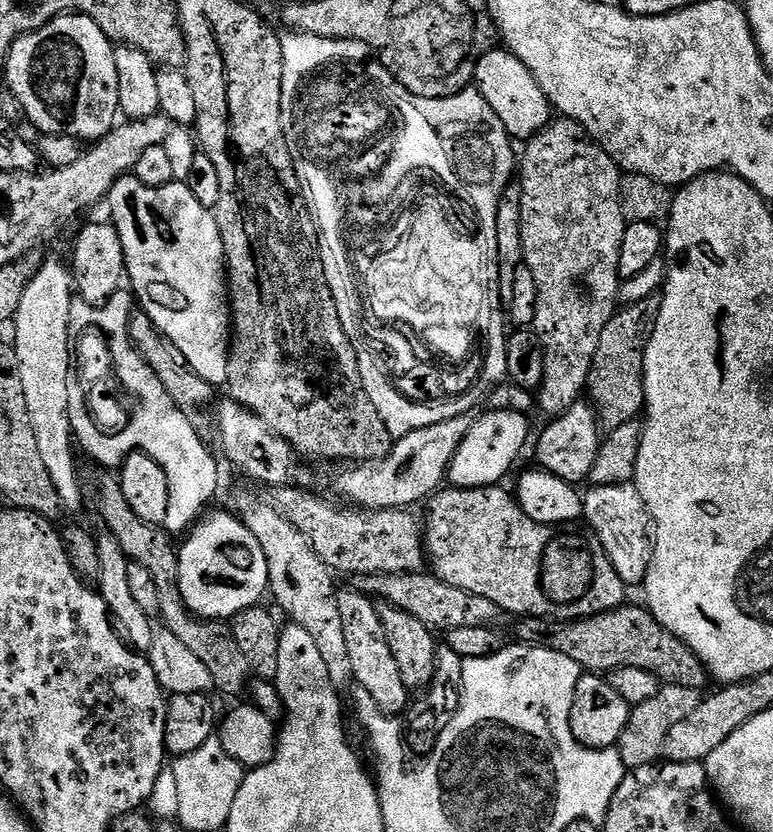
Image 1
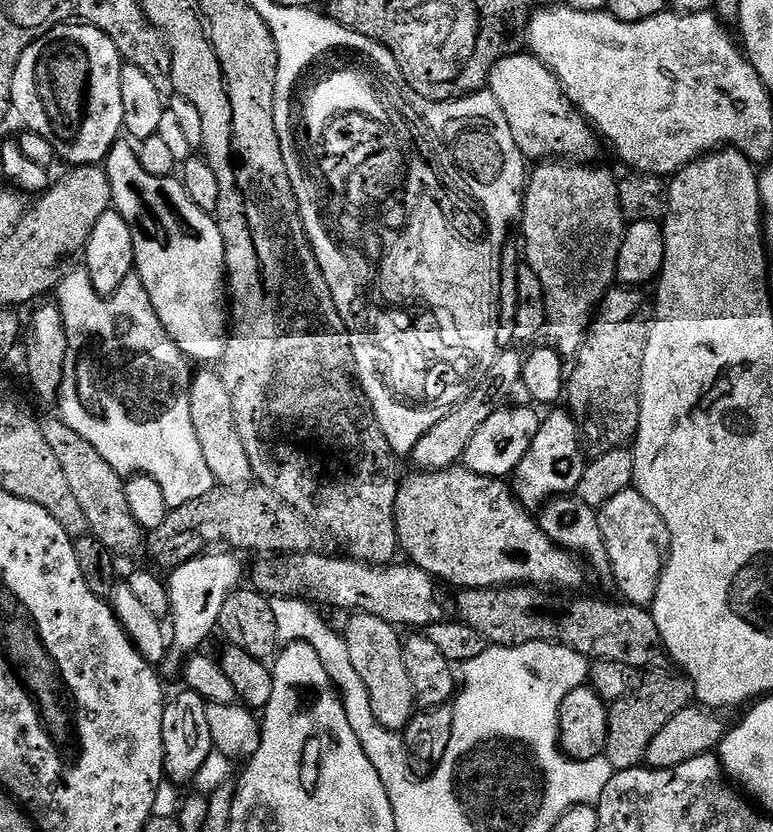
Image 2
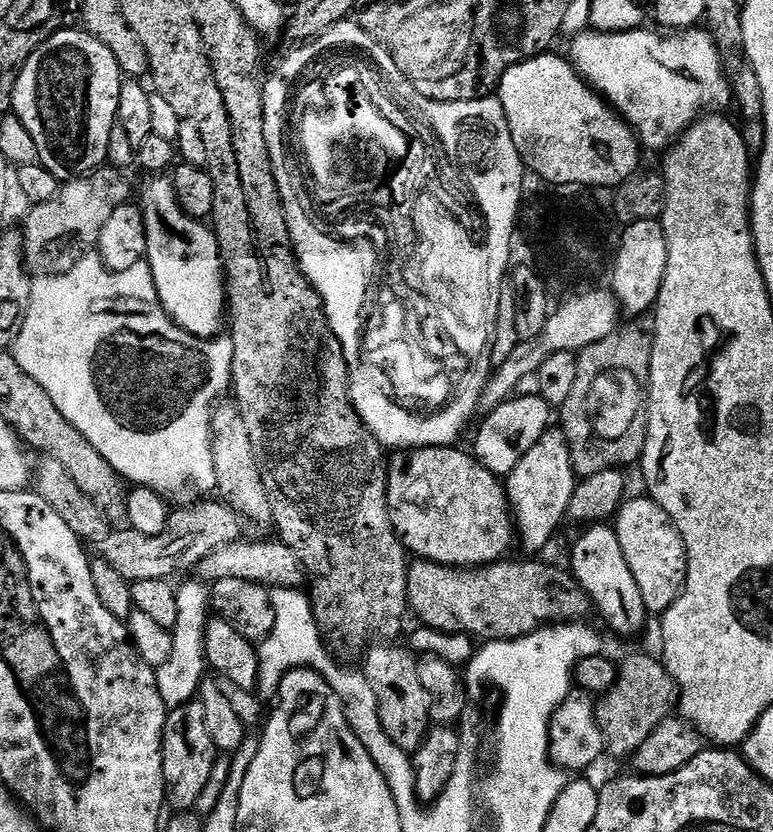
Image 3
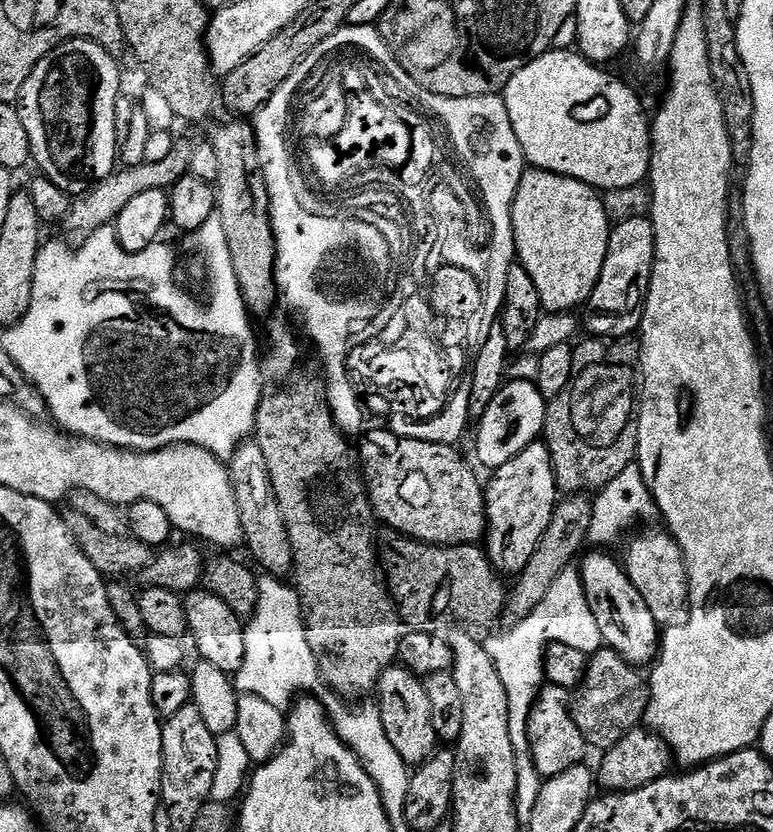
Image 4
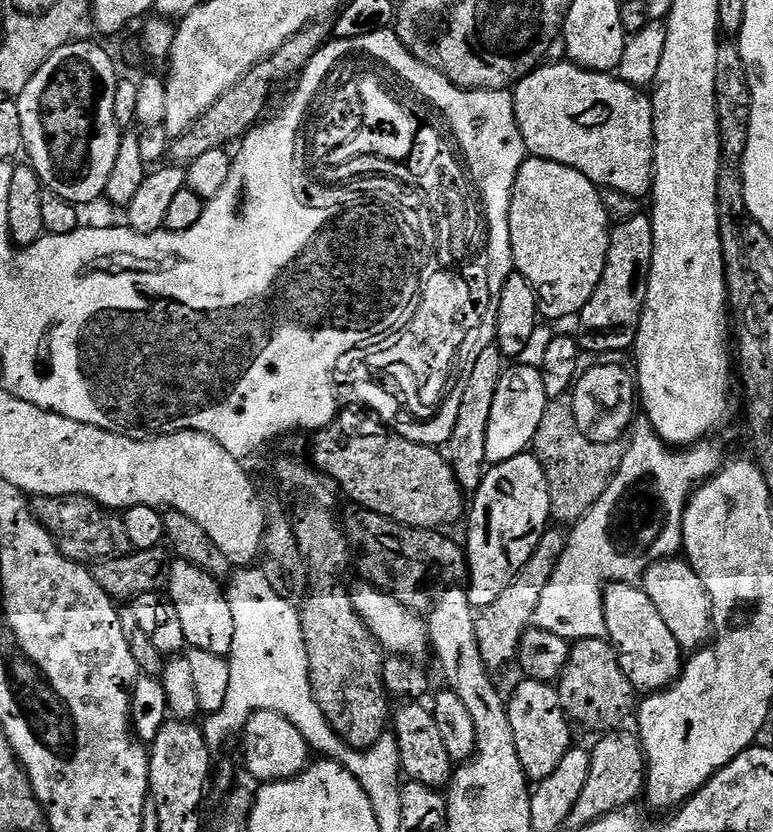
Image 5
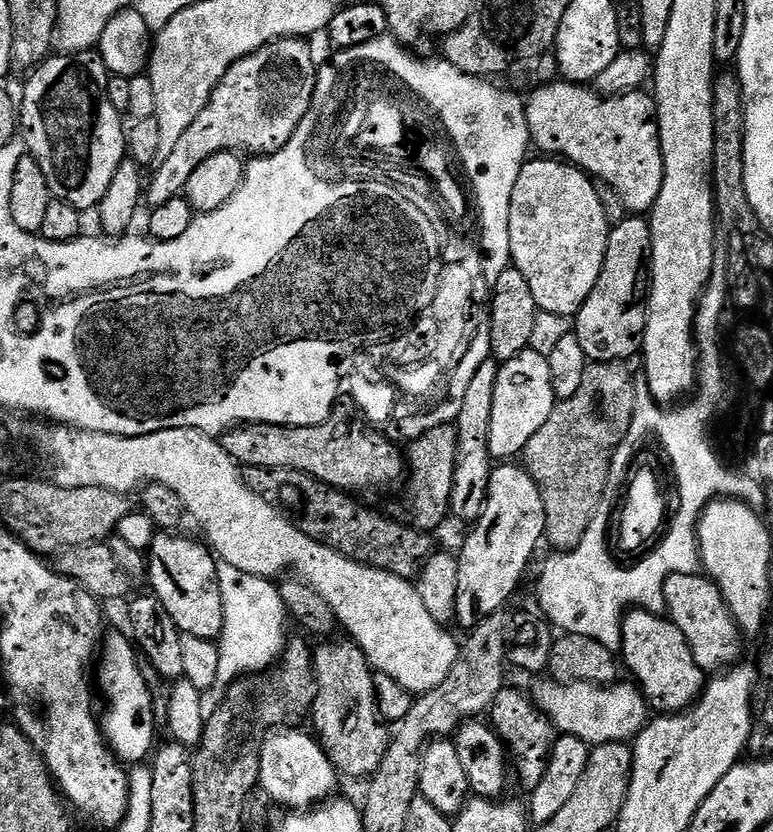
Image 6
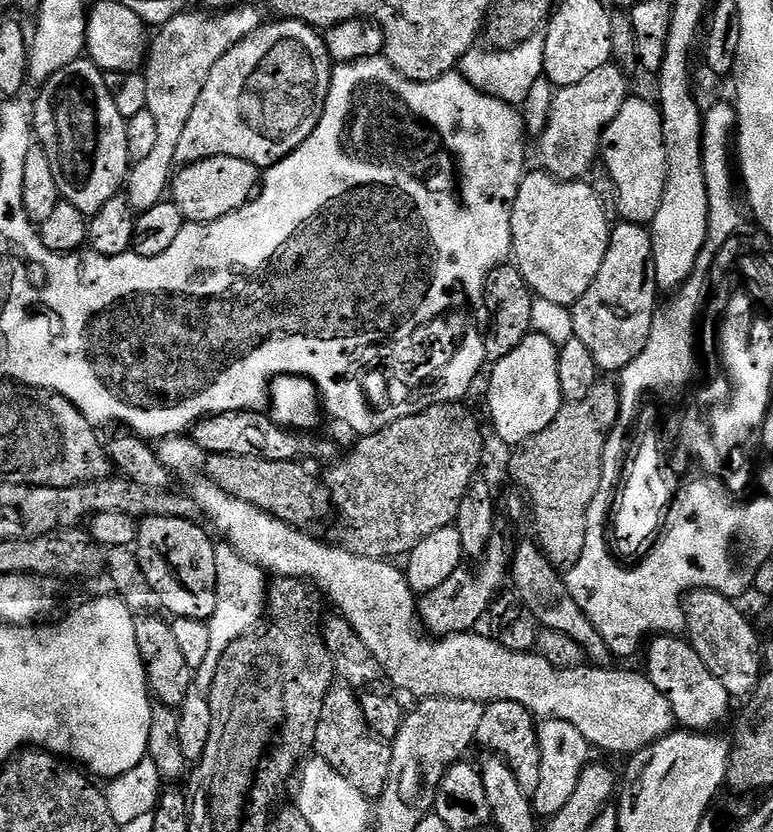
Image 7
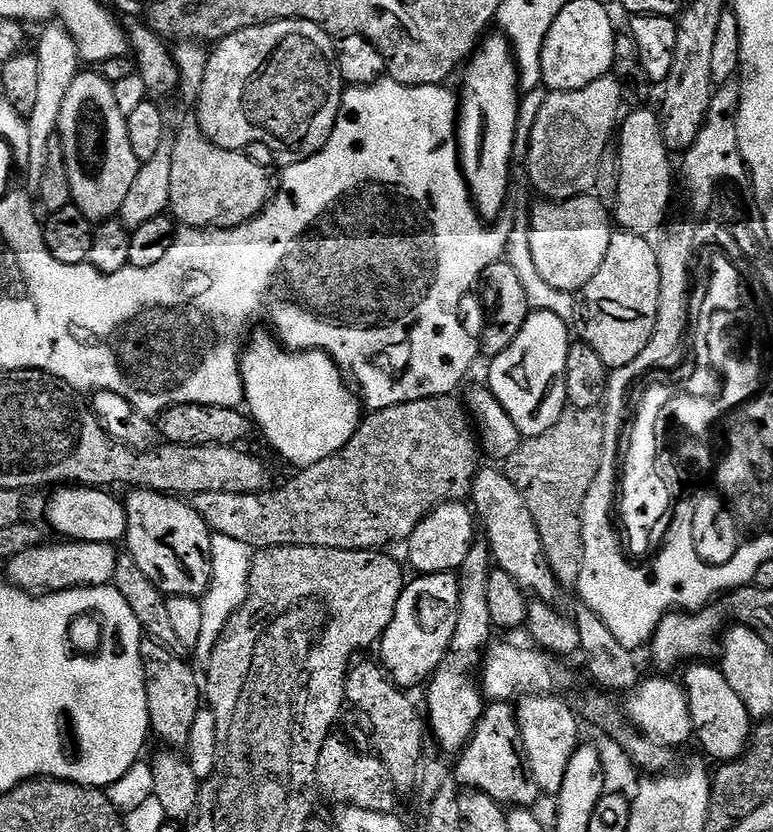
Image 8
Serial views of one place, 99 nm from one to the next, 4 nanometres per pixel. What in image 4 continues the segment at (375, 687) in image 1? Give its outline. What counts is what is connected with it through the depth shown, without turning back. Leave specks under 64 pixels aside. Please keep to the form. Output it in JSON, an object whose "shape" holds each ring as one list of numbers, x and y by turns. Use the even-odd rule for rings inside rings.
{"shape":[[403,666,387,668,376,683,375,695,380,696,378,707,383,739,394,746,405,765,419,766,427,762,437,751,438,737,434,722,430,722,430,698,426,698,423,679]]}

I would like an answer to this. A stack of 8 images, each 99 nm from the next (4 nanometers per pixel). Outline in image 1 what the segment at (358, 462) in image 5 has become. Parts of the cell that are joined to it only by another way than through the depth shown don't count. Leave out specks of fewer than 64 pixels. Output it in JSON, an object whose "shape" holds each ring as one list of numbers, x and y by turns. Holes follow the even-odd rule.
{"shape":[[444,486,427,501,428,521,425,519,422,527,424,530,424,550,427,563,430,565,431,575,437,576,438,579,450,586,458,586,458,590,470,590,470,594,478,594,481,598,490,598,490,602,494,602,494,606,498,606,501,613,513,612,516,618,551,618,561,622,571,622,581,620,587,616,597,616,603,612,612,612,625,603,624,592,626,592,626,586,622,582,622,578,618,578,618,570,614,570,614,566,610,562,606,550,600,545,597,536,588,530,571,532,573,529,568,526,556,527,534,522,534,518,530,518,520,509,519,499,511,491,509,492,504,489,504,486,490,488]]}

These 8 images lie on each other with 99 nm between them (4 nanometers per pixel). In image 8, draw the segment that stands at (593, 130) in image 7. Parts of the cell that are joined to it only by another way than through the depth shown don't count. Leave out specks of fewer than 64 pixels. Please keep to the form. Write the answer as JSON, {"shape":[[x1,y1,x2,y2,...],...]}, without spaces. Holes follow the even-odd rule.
{"shape":[[611,74,590,82,590,86,582,86,582,90,548,93,529,136,526,163,528,180,545,201,574,199,595,189,598,162,602,162,603,151,613,143,618,128,620,96,621,81]]}

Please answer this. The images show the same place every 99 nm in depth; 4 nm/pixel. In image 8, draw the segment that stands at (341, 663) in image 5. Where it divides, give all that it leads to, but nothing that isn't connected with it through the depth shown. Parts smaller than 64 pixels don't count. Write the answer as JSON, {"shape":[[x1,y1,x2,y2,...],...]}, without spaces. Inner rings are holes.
{"shape":[[333,734,322,746,318,754,318,770,316,782,321,793,333,796,336,800,344,800,345,805,352,805,366,811,395,813,398,789,390,778,390,770,380,761,379,756,369,754,357,745,349,742,343,735]]}

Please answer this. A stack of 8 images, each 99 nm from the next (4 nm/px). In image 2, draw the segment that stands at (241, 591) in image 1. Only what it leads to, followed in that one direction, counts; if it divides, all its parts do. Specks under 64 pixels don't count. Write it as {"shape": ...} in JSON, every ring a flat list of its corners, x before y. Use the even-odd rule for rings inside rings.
{"shape":[[216,550,211,554,196,556,190,562,182,566,171,569,166,583,170,594,170,640,176,648,183,654,192,654,208,640,211,632,217,631,222,606,226,606,226,598,230,593,241,587,243,578,246,576,246,564,239,560,239,555,228,550]]}

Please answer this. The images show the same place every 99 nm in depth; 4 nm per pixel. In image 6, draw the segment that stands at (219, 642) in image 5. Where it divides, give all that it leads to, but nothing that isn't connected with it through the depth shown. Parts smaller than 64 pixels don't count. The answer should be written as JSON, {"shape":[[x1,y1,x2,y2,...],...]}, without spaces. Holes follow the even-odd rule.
{"shape":[[157,531,154,542,147,550,146,580,152,583,151,595,157,596,162,602,162,606,166,606,170,618,174,618,174,622,185,636,206,638,213,642,219,641,224,629,224,603,222,602,222,590,218,582,217,563,217,557,207,543,196,538,178,536,171,532]]}

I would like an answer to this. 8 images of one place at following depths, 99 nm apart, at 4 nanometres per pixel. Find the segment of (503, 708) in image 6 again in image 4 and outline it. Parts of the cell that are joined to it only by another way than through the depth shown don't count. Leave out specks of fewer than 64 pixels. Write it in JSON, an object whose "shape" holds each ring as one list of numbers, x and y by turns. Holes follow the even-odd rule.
{"shape":[[545,683,536,693,528,719,527,755,532,757,538,774,542,778,563,774,570,770,570,766,585,763,587,752,590,752,590,746,586,738,582,738,582,730,578,730,578,722,572,717,569,689]]}

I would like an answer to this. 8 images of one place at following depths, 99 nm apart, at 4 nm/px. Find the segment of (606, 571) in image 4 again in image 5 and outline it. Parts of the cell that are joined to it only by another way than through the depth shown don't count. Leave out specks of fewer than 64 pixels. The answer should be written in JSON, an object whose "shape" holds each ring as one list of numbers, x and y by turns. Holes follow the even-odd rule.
{"shape":[[635,583,607,585,604,590,604,613,607,639,615,648,618,662,633,689,644,694,663,692,680,679,682,649,678,639,671,634,665,619,658,614,657,607,644,592,643,587]]}

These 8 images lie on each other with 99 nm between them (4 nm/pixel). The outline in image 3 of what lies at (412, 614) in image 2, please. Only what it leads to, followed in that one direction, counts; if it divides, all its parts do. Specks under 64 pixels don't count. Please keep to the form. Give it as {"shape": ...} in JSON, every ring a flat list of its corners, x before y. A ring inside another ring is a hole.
{"shape":[[241,538,218,546,202,562,198,562,194,572,201,581,209,585,218,582,222,578,242,578,242,582,254,582,261,584,262,587,269,590,274,588,300,588,305,583,306,573,298,554,290,550,290,546,281,544,279,539,272,540,252,540]]}

